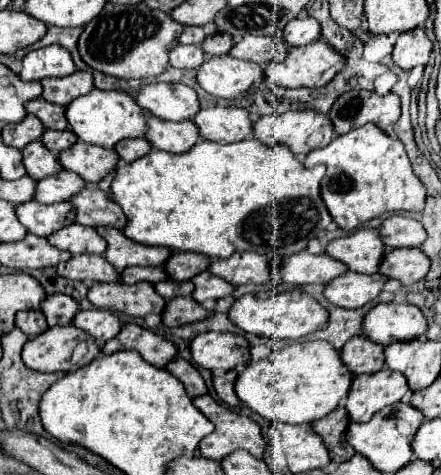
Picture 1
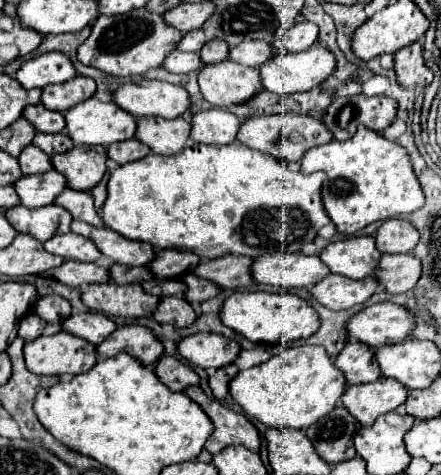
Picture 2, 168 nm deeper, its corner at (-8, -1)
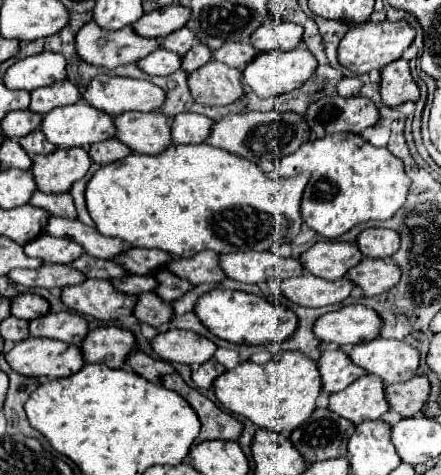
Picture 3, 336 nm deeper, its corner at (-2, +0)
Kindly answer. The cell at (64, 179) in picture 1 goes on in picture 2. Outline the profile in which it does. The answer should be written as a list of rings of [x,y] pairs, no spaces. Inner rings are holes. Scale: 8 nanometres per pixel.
[[[56,171],[20,177],[18,183],[14,183],[14,189],[22,205],[46,207],[46,205],[52,205],[54,199],[62,193],[64,177],[60,177],[60,173]]]

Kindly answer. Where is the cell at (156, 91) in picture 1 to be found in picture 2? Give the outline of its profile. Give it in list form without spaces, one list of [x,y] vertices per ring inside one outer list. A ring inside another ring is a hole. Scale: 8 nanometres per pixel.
[[[138,81],[126,83],[114,93],[114,103],[132,113],[134,117],[152,115],[164,119],[182,117],[190,107],[188,91],[180,85],[166,81]]]

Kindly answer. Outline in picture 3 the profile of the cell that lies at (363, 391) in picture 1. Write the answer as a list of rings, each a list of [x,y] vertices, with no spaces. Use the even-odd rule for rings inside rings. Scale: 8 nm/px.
[[[370,374],[332,394],[328,408],[354,424],[360,424],[364,420],[378,420],[386,410],[390,410],[382,380]]]

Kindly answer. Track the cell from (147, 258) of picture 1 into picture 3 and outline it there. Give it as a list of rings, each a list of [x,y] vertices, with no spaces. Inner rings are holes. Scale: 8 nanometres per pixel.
[[[50,216],[44,232],[50,234],[50,236],[64,236],[64,238],[74,240],[76,244],[80,244],[84,248],[86,254],[90,254],[94,258],[112,260],[124,250],[122,240],[102,236],[96,228],[90,228],[90,226],[82,224],[80,220]]]

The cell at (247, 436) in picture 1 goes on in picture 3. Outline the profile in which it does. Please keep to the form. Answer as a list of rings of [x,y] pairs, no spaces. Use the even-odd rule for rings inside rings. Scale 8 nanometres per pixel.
[[[176,372],[174,374],[166,374],[162,378],[164,388],[174,390],[176,394],[180,394],[198,414],[200,418],[200,434],[196,438],[196,442],[204,442],[204,440],[236,440],[242,432],[242,424],[222,412],[214,402],[210,402],[206,396],[202,396],[198,390],[190,388]]]

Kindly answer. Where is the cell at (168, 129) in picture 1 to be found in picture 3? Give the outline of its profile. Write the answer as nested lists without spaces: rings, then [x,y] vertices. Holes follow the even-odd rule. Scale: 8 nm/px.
[[[122,112],[114,126],[116,138],[136,154],[160,154],[170,146],[170,124],[162,112]]]

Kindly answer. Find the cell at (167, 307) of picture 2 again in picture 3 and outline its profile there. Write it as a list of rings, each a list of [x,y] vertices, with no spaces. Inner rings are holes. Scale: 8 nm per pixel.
[[[146,292],[146,294],[138,296],[132,314],[138,318],[138,322],[144,322],[144,324],[158,328],[160,324],[170,322],[172,306],[162,302],[158,296],[154,296],[154,292]]]

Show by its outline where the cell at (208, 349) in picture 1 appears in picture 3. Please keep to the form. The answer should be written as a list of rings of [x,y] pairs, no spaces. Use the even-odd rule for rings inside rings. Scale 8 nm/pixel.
[[[168,330],[164,334],[156,334],[152,350],[166,362],[200,366],[212,358],[216,344],[190,330]]]

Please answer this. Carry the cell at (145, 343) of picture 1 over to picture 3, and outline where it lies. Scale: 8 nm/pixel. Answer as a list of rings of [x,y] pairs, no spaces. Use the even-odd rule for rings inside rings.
[[[98,326],[90,330],[80,346],[86,364],[106,364],[108,368],[122,368],[126,356],[136,348],[136,338],[130,330],[120,326]]]

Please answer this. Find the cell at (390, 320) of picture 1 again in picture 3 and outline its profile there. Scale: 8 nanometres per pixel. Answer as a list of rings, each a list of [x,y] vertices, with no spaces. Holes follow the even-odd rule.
[[[362,304],[344,306],[340,310],[328,312],[314,322],[314,334],[322,342],[336,342],[344,346],[356,346],[374,340],[380,332],[380,316]]]

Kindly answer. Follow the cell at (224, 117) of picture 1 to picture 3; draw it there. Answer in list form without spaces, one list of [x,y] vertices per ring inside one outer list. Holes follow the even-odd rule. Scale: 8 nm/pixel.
[[[182,112],[182,114],[174,116],[174,120],[170,124],[172,144],[202,144],[202,142],[206,142],[212,124],[214,122],[206,116]]]

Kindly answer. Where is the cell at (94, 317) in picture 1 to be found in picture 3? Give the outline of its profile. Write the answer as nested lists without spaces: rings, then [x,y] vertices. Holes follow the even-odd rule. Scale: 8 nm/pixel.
[[[48,312],[36,320],[30,320],[28,330],[30,336],[36,338],[52,338],[80,346],[84,336],[88,334],[88,324],[80,314],[74,312],[58,312],[58,314]]]

